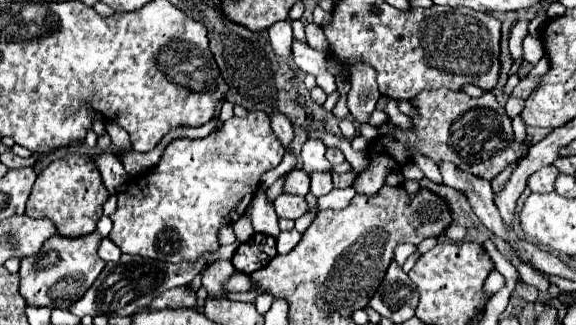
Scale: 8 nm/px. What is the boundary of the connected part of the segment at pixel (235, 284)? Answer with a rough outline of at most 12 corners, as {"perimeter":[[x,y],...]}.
{"perimeter":[[238,271],[230,283],[230,291],[254,291],[258,289],[252,277]]}

